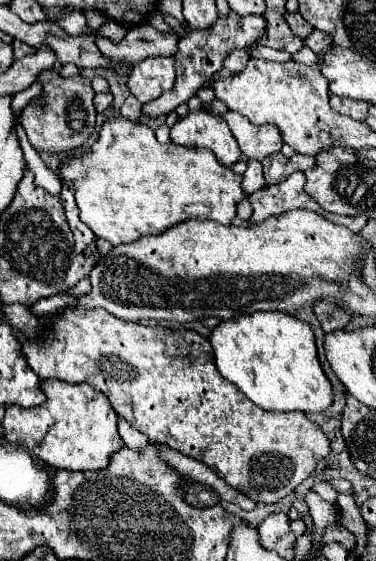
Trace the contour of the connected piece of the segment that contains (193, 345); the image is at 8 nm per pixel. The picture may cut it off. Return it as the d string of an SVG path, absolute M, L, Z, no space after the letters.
M67 308L61 318L51 324L51 330L43 340L31 338L29 344L23 346L23 352L29 366L41 378L95 386L109 398L113 410L131 426L147 434L151 442L169 444L171 448L201 460L229 486L241 490L255 502L273 504L289 496L331 450L329 438L303 412L267 412L241 396L235 386L225 382L213 364L213 352L207 338L195 330L149 328L139 322L121 320L103 308Z

